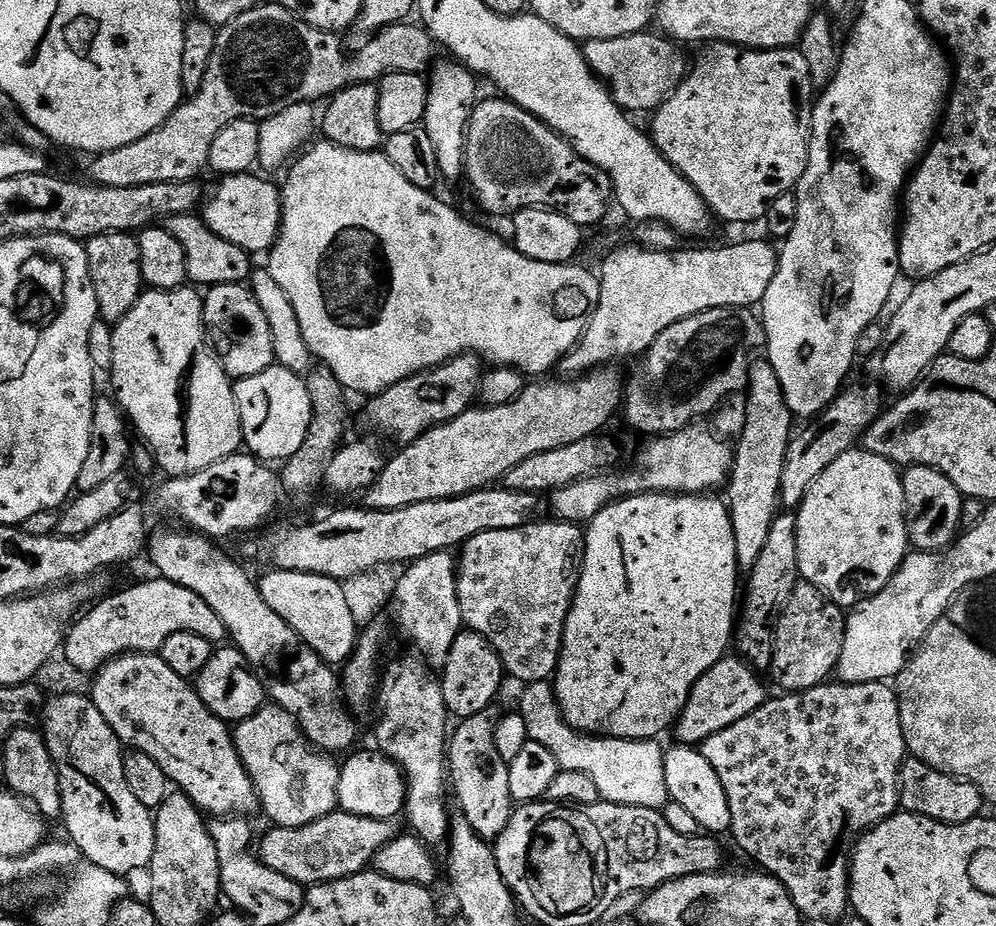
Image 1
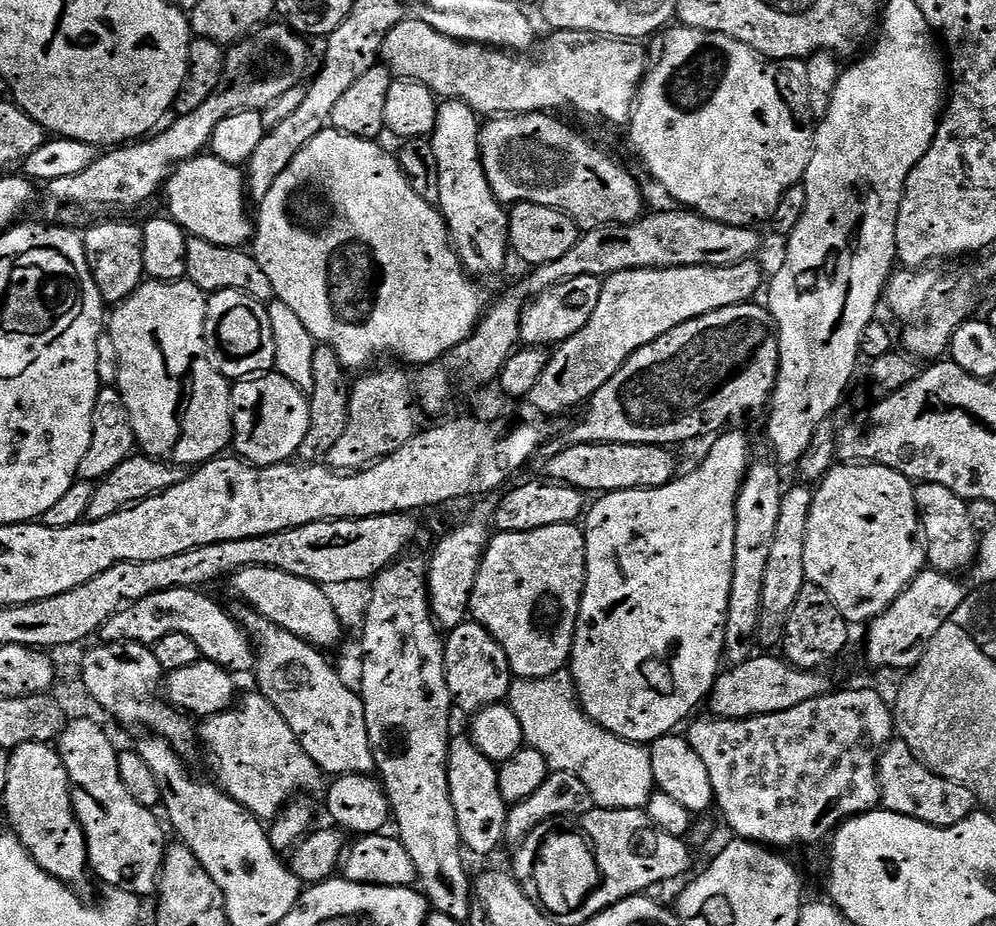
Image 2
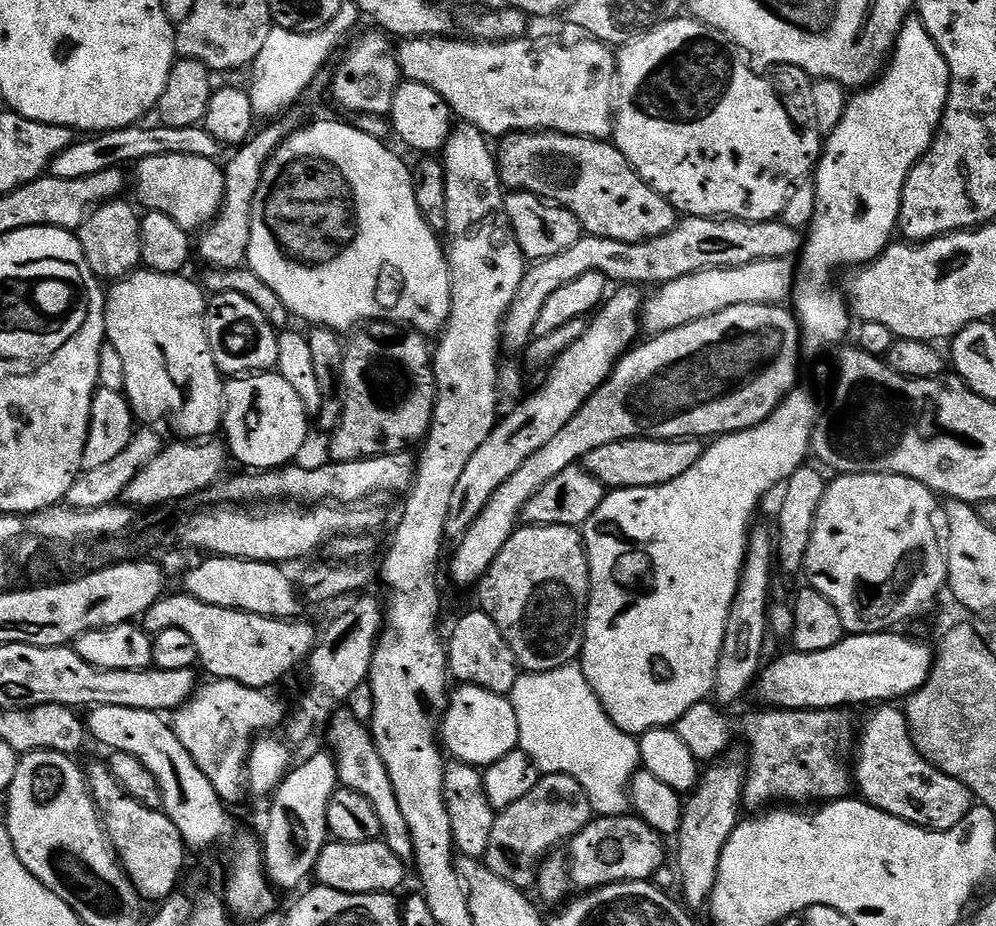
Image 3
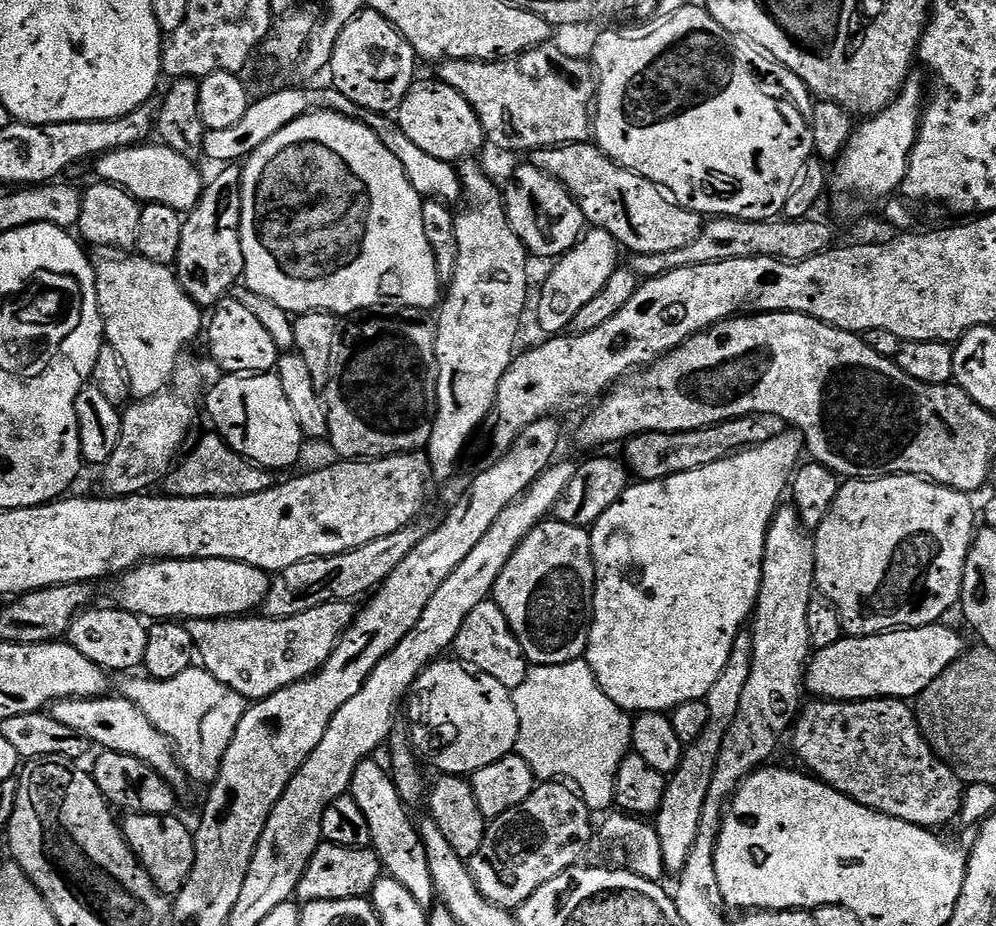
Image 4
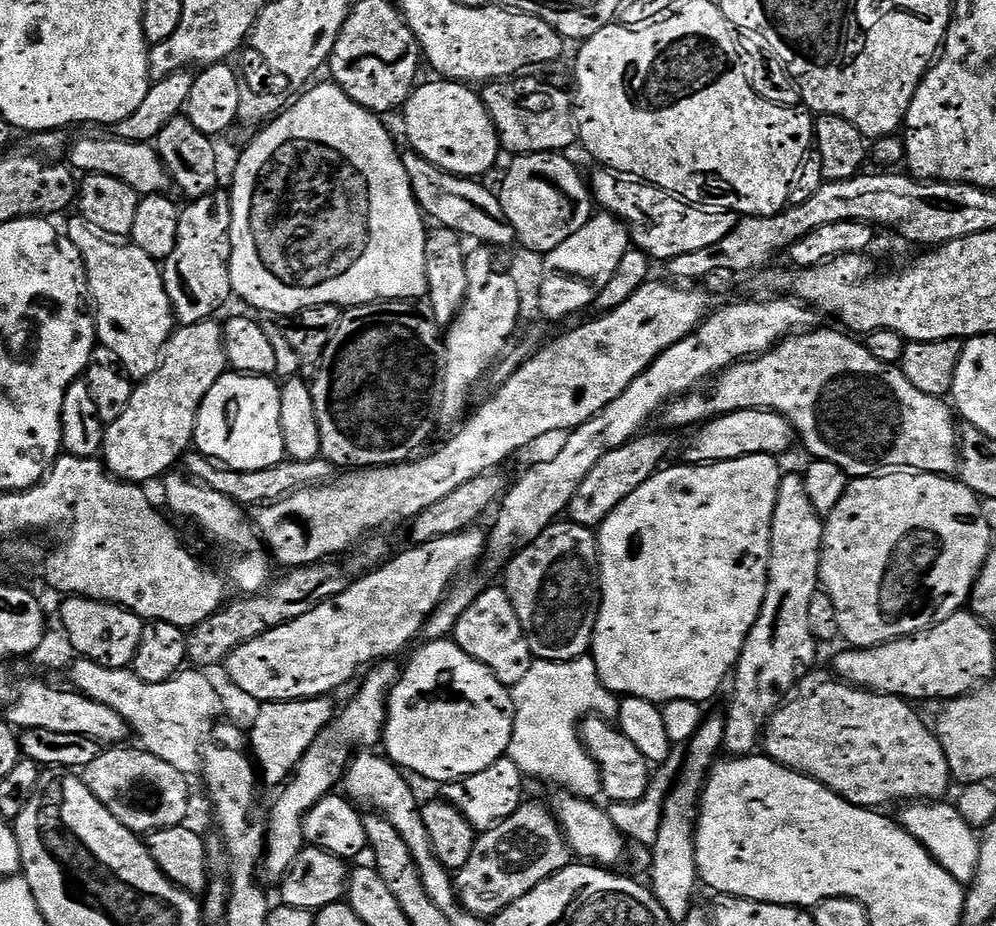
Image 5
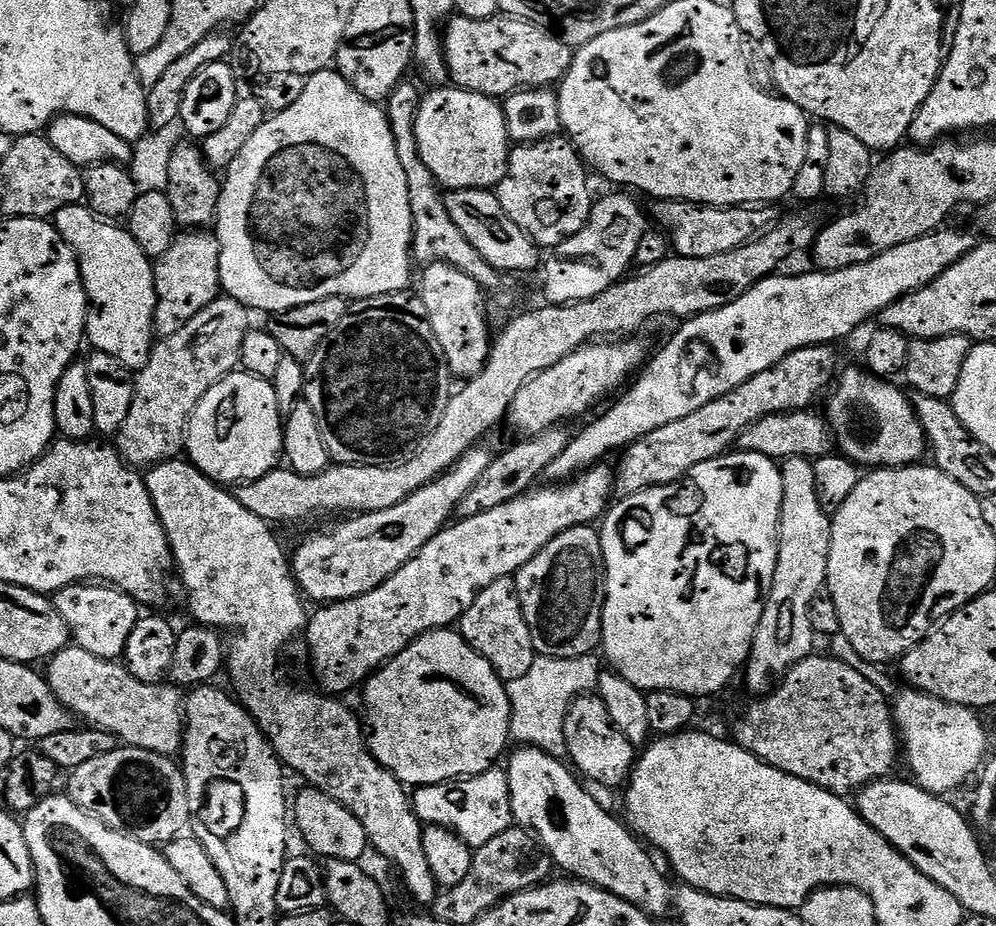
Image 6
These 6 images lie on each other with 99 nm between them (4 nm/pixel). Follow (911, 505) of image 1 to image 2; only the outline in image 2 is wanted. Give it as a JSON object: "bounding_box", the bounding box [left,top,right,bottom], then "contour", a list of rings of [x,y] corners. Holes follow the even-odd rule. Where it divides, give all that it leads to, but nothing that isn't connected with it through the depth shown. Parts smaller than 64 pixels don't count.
{"bounding_box":[915,482,978,574],"contour":[[[920,482],[915,485],[915,490],[920,526],[928,545],[928,564],[935,571],[949,574],[960,574],[963,568],[971,569],[978,551],[978,533],[968,513],[968,504],[946,486]]]}

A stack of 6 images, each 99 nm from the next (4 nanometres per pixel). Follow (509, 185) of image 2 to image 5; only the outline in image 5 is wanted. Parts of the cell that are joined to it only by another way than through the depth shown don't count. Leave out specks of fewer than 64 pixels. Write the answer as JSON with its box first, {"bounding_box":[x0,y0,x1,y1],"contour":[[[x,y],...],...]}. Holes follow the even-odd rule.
{"bounding_box":[590,170,738,262],"contour":[[[596,170],[590,176],[590,191],[595,203],[600,204],[605,213],[609,216],[616,216],[628,227],[628,234],[631,243],[645,252],[653,261],[667,262],[674,258],[682,258],[682,254],[694,254],[694,250],[706,250],[722,238],[726,238],[736,228],[738,223],[737,213],[728,212],[725,208],[702,208],[695,204],[687,204],[685,200],[678,196],[671,196],[669,192],[664,192],[658,186],[645,184],[643,180],[629,178],[611,170]]]}

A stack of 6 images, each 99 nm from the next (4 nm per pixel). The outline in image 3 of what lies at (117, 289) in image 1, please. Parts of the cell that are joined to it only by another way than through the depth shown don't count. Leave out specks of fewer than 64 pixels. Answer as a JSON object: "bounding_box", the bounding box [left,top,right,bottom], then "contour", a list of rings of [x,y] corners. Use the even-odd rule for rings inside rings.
{"bounding_box":[78,198,142,282],"contour":[[[124,198],[109,200],[108,203],[97,206],[88,215],[84,225],[78,229],[82,254],[86,254],[86,262],[90,266],[90,270],[101,282],[122,280],[126,276],[131,276],[141,267],[140,221],[142,216],[135,207],[133,208],[124,201]]]}

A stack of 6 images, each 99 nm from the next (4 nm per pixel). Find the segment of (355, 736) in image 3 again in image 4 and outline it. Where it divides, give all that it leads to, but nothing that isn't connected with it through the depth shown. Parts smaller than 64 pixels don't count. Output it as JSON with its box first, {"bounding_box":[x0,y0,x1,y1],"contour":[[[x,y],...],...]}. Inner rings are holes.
{"bounding_box":[350,758,437,909],"contour":[[[369,758],[361,762],[358,770],[352,779],[350,795],[354,802],[358,802],[358,810],[366,814],[366,822],[370,825],[370,838],[372,839],[372,851],[380,860],[380,867],[394,882],[400,882],[410,890],[418,905],[425,909],[431,909],[437,903],[436,891],[434,890],[434,878],[430,878],[430,866],[426,858],[426,846],[420,840],[420,833],[417,825],[412,824],[412,816],[406,807],[404,800],[398,794],[396,784],[393,782],[391,775],[380,764],[375,764],[375,759]]]}

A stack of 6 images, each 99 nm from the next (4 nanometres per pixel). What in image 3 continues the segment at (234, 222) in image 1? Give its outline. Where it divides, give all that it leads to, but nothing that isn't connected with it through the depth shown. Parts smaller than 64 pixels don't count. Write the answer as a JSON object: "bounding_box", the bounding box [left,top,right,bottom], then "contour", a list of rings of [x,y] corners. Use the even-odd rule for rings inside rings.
{"bounding_box":[134,154,224,234],"contour":[[[162,154],[158,158],[140,161],[134,172],[139,207],[174,218],[174,222],[178,222],[178,226],[185,228],[189,234],[211,224],[220,211],[224,200],[224,173],[216,160],[194,158],[190,154]]]}

